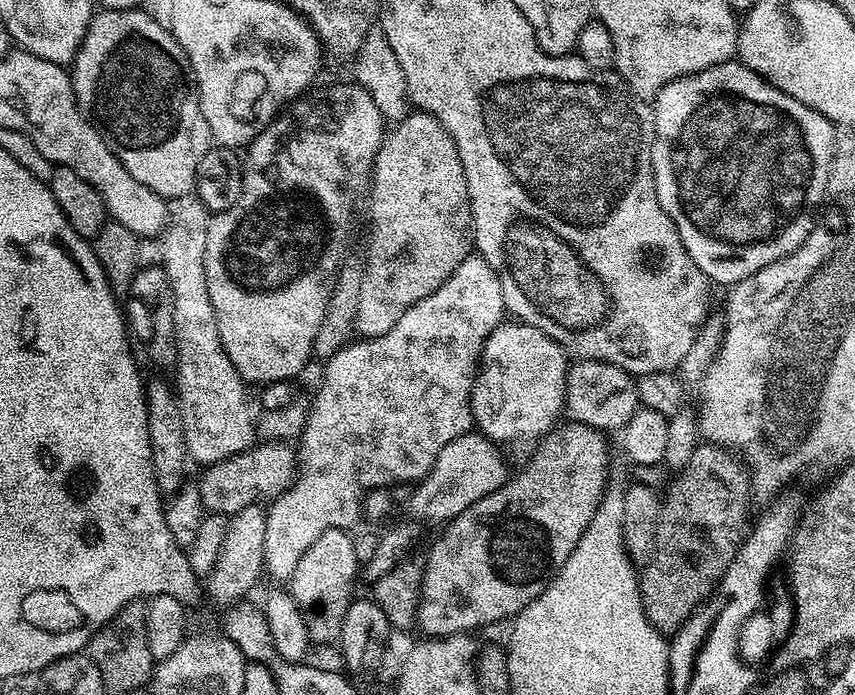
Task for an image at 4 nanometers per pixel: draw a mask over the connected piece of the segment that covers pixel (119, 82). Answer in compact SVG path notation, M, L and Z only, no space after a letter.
M97 11L89 23L89 28L86 30L85 38L75 59L70 64L70 75L72 77L72 88L76 92L76 98L81 109L89 110L88 108L92 108L92 116L90 112L91 123L99 132L100 137L108 143L108 148L116 155L118 162L122 162L122 166L126 166L126 170L132 177L138 182L142 182L142 186L146 186L154 194L164 197L165 201L173 202L172 200L186 195L187 192L191 193L195 189L198 166L202 162L202 158L206 158L206 154L214 147L214 141L210 126L202 114L200 91L196 89L196 79L192 73L190 58L185 54L184 47L172 37L168 28L165 25L163 28L154 17L147 16L144 12L146 11Z

